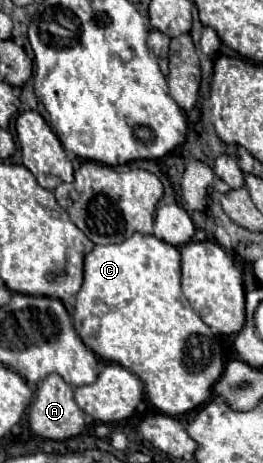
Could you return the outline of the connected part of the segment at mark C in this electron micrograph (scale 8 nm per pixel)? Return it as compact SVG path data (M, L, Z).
M133 233L129 239L125 239L119 245L95 245L91 253L85 255L85 279L83 279L83 287L77 293L77 303L75 303L75 313L73 313L73 325L79 333L79 337L83 339L83 343L101 359L117 363L129 371L133 371L145 385L147 397L149 401L165 415L177 417L183 415L187 411L193 411L197 407L201 407L203 403L207 403L213 395L213 383L217 383L217 379L221 377L221 371L225 367L223 363L223 347L219 337L211 331L211 327L207 327L201 317L189 307L189 301L185 299L183 291L181 291L181 255L179 249L173 245L167 245L165 241L157 239L155 235L141 235L141 233Z

